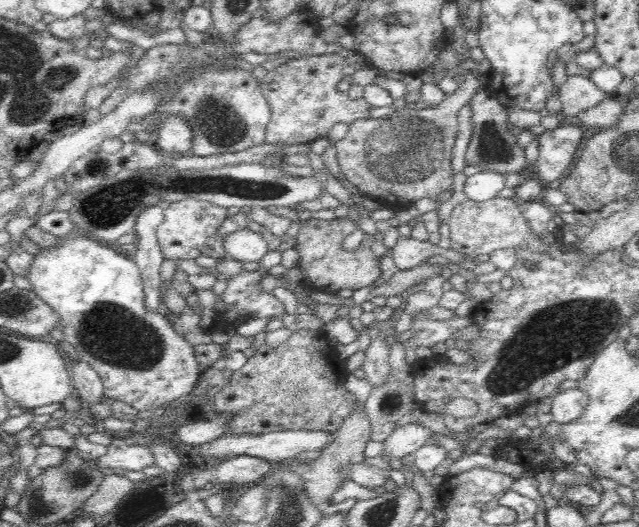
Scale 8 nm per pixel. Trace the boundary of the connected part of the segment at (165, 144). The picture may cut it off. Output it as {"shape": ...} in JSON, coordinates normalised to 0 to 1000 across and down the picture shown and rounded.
{"shape":[[[263,218],[247,245],[246,283],[268,296],[299,294],[304,254],[293,226],[283,218]]]}

